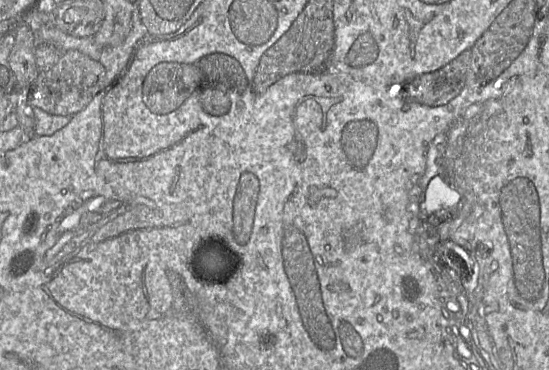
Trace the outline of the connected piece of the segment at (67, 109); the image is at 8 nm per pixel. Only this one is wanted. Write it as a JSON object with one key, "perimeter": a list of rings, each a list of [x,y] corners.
{"perimeter":[[[77,51],[62,52],[58,61],[48,70],[40,72],[28,88],[28,103],[53,115],[74,116],[103,90],[105,68],[100,61]]]}

